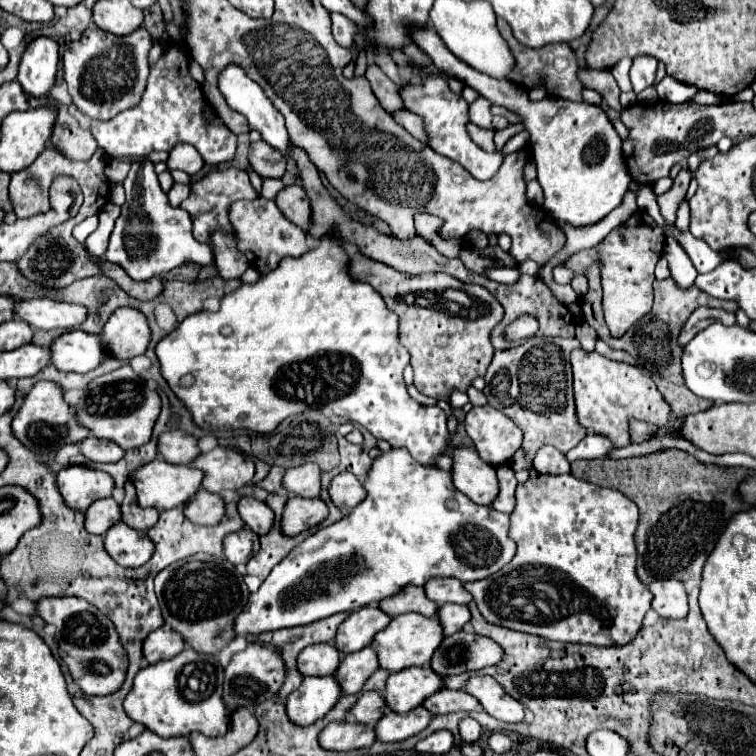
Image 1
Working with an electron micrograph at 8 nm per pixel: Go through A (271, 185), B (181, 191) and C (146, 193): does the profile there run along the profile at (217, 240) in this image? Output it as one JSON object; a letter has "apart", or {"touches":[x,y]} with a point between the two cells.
{"A":"apart","B":"apart","C":{"touches":[212,253]}}

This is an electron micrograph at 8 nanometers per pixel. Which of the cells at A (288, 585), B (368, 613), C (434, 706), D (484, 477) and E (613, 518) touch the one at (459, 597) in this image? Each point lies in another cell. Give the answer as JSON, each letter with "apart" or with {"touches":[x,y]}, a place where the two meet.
{"A":{"touches":[444,577]},"B":"apart","C":"apart","D":"apart","E":{"touches":[468,592]}}

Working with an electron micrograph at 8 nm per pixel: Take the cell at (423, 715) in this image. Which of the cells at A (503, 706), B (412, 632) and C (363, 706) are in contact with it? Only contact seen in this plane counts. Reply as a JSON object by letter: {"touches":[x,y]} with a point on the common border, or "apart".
{"A":"apart","B":"apart","C":{"touches":[381,716]}}

